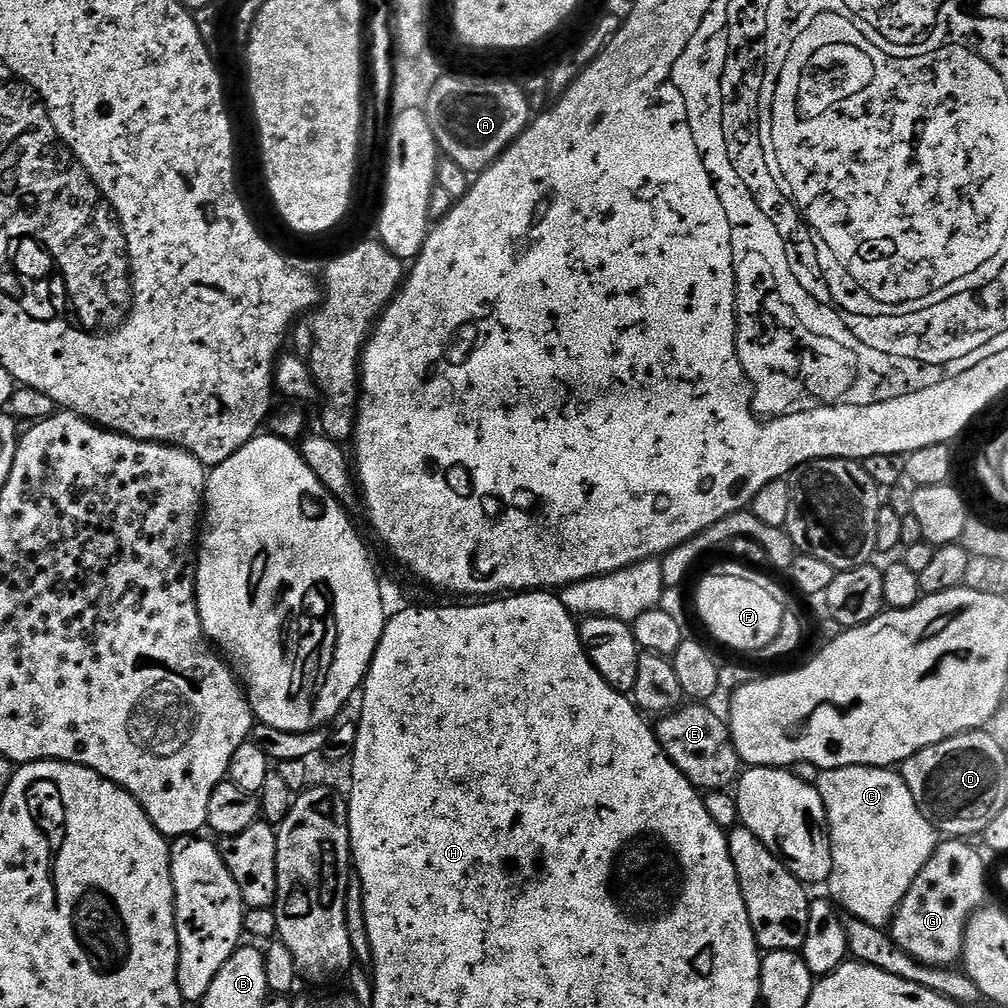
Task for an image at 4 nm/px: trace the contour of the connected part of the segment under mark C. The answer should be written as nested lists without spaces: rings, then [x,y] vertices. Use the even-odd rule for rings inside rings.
[[[826,768],[815,785],[828,812],[828,836],[832,840],[832,873],[826,882],[827,895],[847,915],[887,929],[902,898],[914,886],[914,878],[930,862],[938,843],[937,830],[918,810],[918,802],[914,802],[914,794],[910,794],[903,775],[892,768]]]

